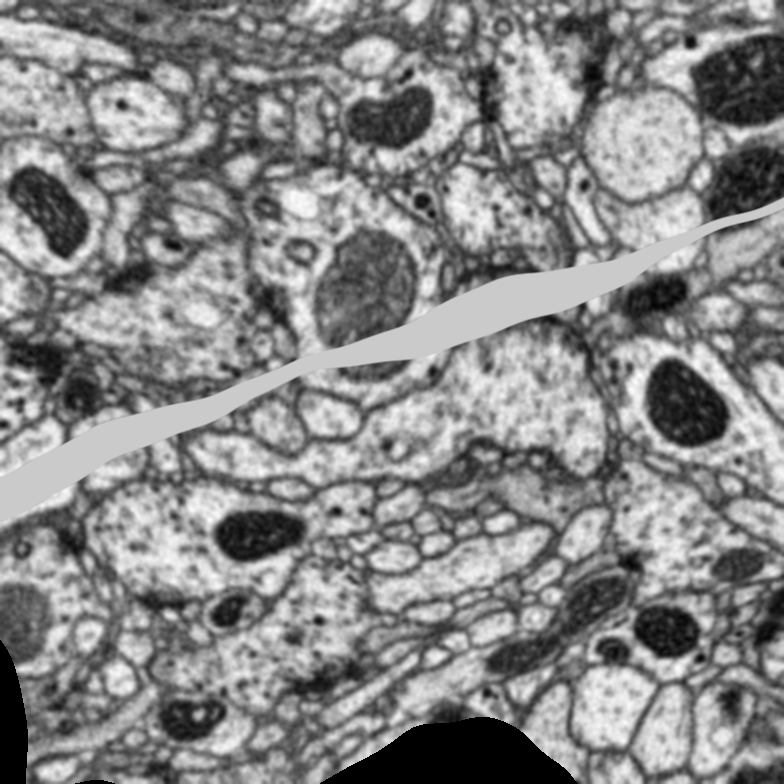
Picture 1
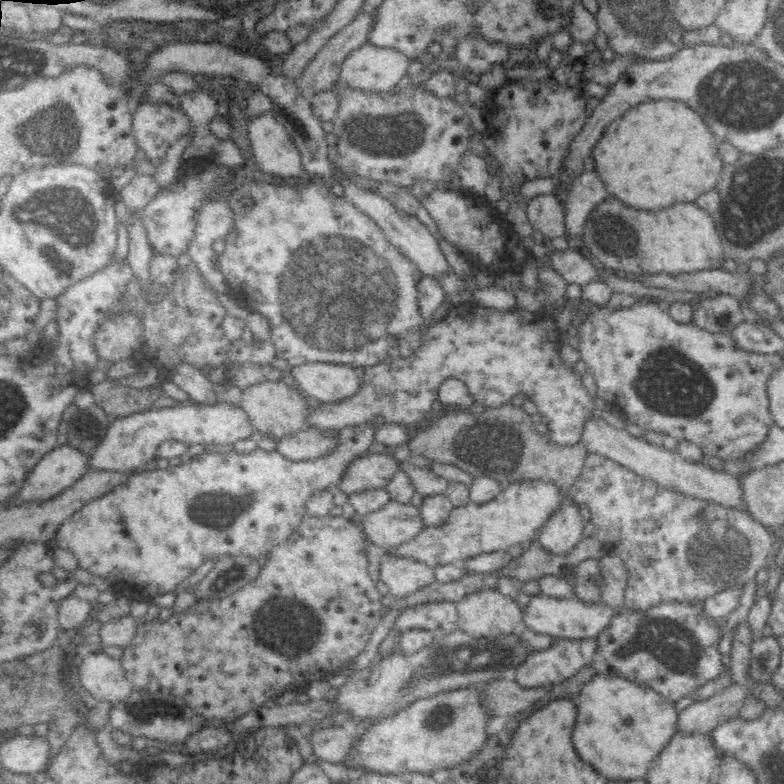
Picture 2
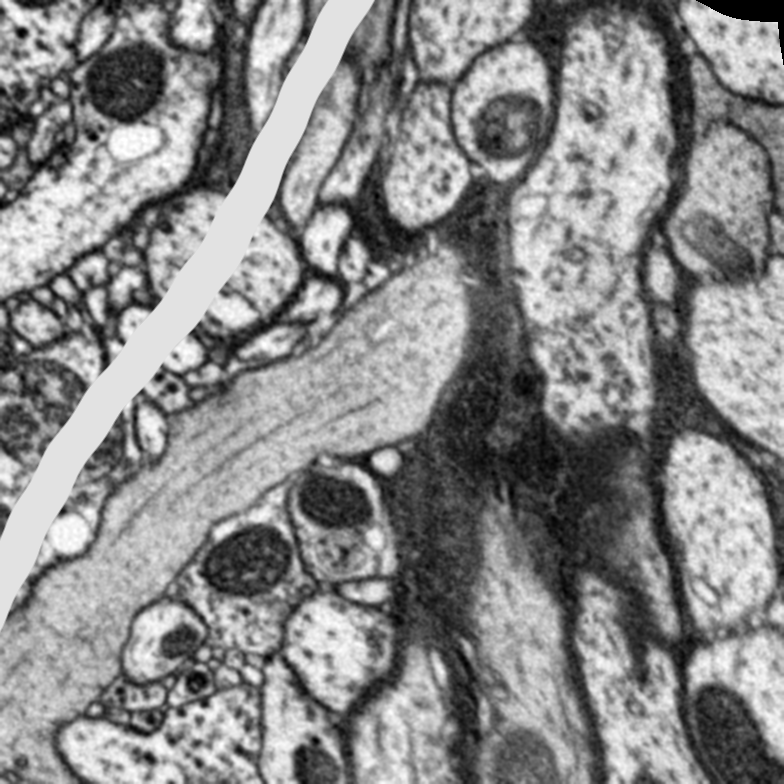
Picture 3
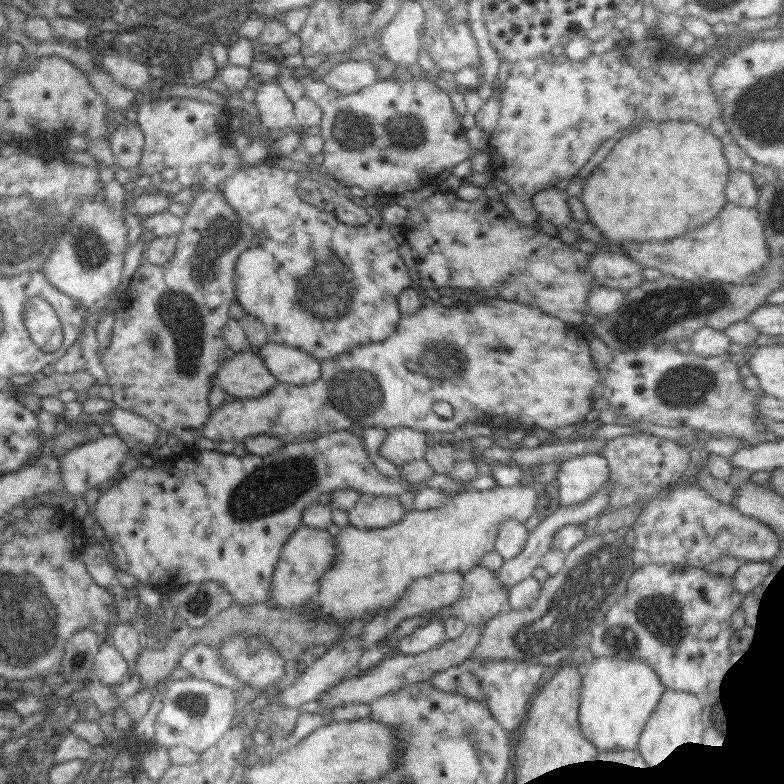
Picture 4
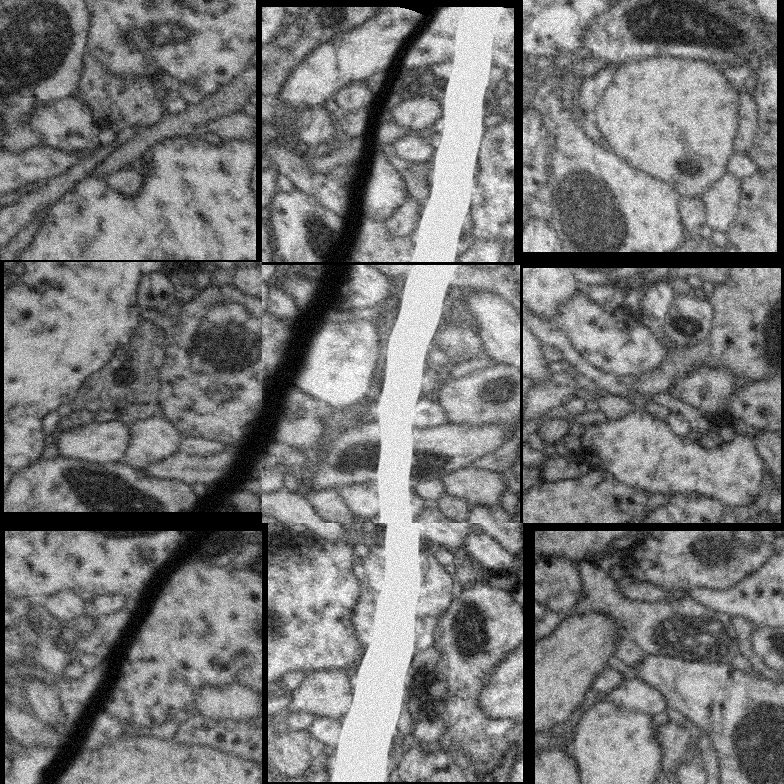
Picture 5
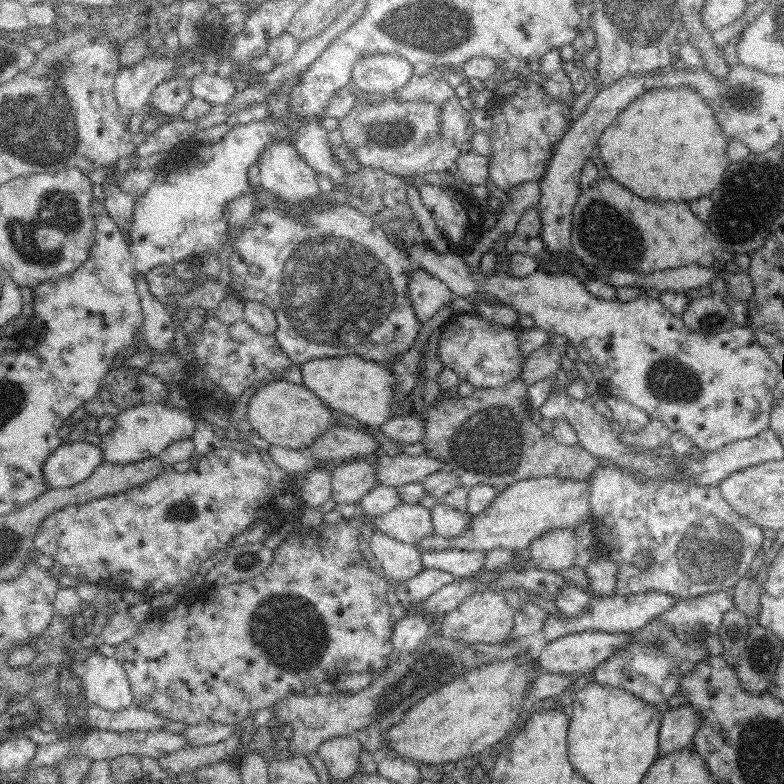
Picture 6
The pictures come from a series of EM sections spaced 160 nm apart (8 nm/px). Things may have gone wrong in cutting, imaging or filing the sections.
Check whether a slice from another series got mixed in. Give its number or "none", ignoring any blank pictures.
3

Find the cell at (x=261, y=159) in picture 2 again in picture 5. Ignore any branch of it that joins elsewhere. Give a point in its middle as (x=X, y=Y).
(x=308, y=237)

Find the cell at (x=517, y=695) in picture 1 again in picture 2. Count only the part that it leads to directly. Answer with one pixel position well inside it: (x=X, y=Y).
(x=566, y=659)

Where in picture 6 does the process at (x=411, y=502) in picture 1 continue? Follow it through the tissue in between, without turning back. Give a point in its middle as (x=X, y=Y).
(x=355, y=479)

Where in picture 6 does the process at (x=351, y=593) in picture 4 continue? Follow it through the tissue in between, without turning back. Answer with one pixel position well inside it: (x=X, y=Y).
(x=528, y=508)

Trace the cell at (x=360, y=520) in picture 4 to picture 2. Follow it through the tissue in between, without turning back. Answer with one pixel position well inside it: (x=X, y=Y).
(x=396, y=523)

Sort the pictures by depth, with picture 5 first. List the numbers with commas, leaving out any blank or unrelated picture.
5, 6, 2, 1, 4

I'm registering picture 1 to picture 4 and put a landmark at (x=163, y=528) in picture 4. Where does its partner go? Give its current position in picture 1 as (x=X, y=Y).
(x=172, y=549)

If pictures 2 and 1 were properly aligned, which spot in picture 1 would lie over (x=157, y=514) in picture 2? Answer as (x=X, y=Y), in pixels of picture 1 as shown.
(x=166, y=530)

